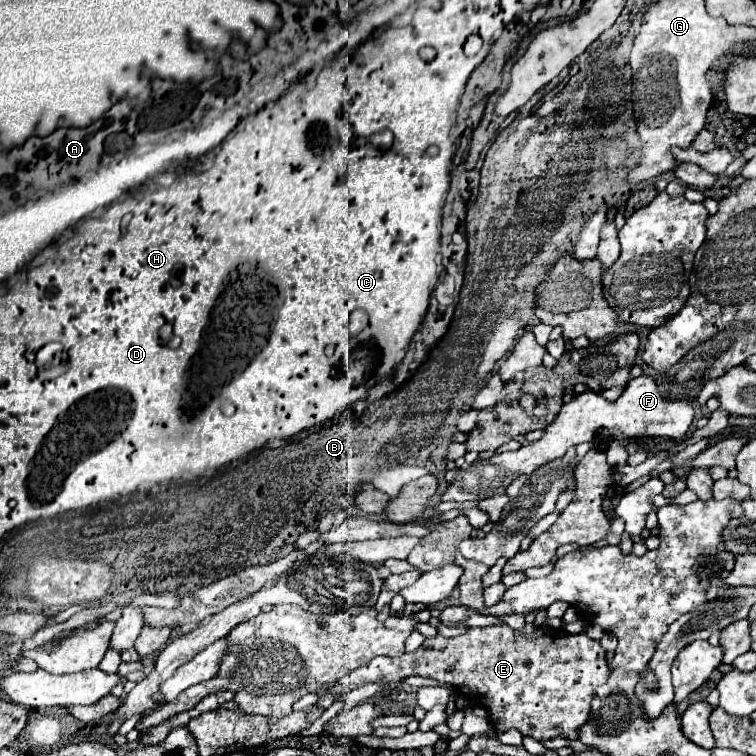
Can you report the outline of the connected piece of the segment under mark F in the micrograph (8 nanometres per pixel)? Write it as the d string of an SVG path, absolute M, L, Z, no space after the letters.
M694 356L674 376L674 380L656 380L654 376L632 378L628 382L626 390L622 392L622 396L614 402L604 400L598 392L592 392L592 390L578 394L570 404L562 406L556 420L546 426L546 430L544 430L546 434L538 442L532 442L526 448L522 446L516 452L494 454L488 460L478 458L474 464L462 466L456 472L454 482L444 492L442 500L464 502L464 500L476 500L476 498L482 500L488 496L502 494L502 492L506 492L510 482L514 478L518 478L520 474L530 474L532 470L540 468L542 464L562 458L568 448L572 448L580 442L592 442L600 428L606 428L608 432L612 432L620 444L624 444L626 440L632 440L632 438L680 440L688 432L688 428L694 420L694 408L692 408L692 402L688 396L688 388L694 382L694 378L698 376L698 372L702 372L708 366L708 360L710 358L706 358L706 356Z

